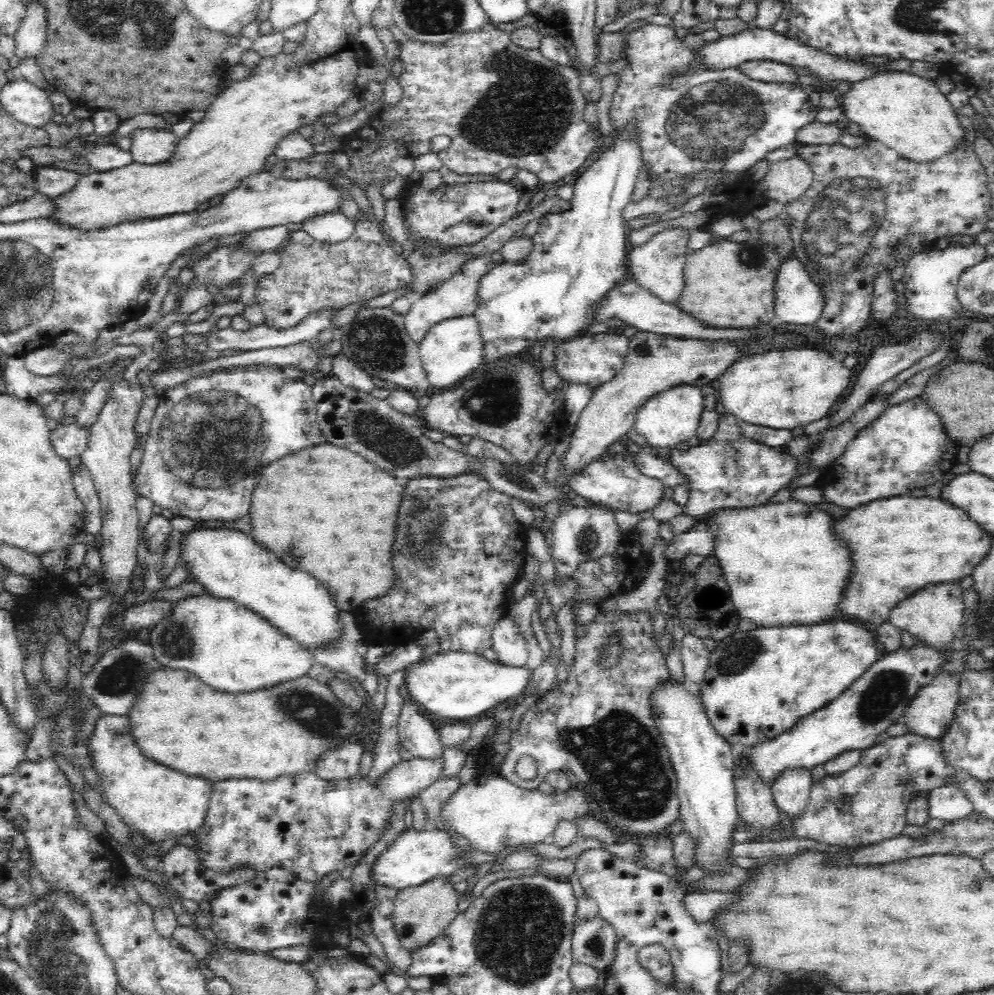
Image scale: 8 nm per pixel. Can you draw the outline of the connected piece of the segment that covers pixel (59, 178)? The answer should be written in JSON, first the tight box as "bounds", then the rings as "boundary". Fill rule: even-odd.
{"bounds":[33,165,80,199],"boundary":[[[50,165],[39,166],[33,172],[33,177],[36,177],[37,190],[52,199],[72,191],[77,186],[76,182],[80,180],[80,174],[77,171],[60,169]]]}

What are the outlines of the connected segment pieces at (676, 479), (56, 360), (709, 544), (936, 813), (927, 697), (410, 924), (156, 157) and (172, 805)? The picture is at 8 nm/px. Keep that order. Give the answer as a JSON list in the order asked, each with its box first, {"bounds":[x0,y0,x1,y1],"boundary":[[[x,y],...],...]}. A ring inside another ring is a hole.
[{"bounds":[636,450,688,488],"boundary":[[[640,450],[636,452],[636,463],[640,472],[659,480],[665,487],[676,488],[688,484],[688,476],[683,474],[670,459]]]},{"bounds":[22,345,69,377],"boundary":[[[50,345],[34,349],[30,354],[22,357],[26,368],[41,377],[54,376],[62,372],[69,357],[62,350],[59,351]]]},{"bounds":[666,521,716,563],"boundary":[[[697,521],[691,529],[675,535],[666,548],[666,560],[668,563],[680,560],[688,554],[701,556],[714,556],[716,550],[716,535],[708,521]]]},{"bounds":[927,784,975,822],"boundary":[[[950,784],[935,788],[927,796],[930,818],[952,822],[966,819],[975,812],[973,803],[969,800],[964,787]]]},{"bounds":[901,672,959,739],"boundary":[[[940,672],[909,702],[901,721],[909,733],[939,739],[946,734],[959,706],[959,677]]]},{"bounds":[392,877,459,955],"boundary":[[[448,877],[434,878],[421,886],[399,890],[392,912],[392,922],[400,947],[412,955],[431,946],[457,915],[458,897],[459,893],[453,888]]]},{"bounds":[130,128,180,165],"boundary":[[[138,128],[130,135],[130,154],[134,162],[145,165],[159,165],[172,158],[180,138],[167,129]]]},{"bounds":[91,715,212,843],"boundary":[[[103,715],[96,722],[91,751],[96,771],[103,778],[105,802],[119,813],[128,828],[138,829],[153,843],[174,839],[175,836],[195,836],[206,822],[212,798],[212,781],[184,776],[150,760],[134,740],[132,723],[127,716]]]}]

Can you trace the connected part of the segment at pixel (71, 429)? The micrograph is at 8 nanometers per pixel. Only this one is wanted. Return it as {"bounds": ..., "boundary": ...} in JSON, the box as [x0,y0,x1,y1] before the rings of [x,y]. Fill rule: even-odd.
{"bounds":[51,421,90,459],"boundary":[[[78,421],[72,424],[60,424],[51,431],[52,445],[56,452],[67,459],[81,456],[88,446],[88,438],[90,438],[90,427],[82,426]]]}

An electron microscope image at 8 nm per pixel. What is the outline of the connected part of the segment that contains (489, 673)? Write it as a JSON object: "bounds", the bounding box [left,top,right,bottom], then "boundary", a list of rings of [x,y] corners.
{"bounds":[406,652,533,720],"boundary":[[[438,652],[410,666],[406,686],[410,698],[436,716],[450,720],[477,720],[512,698],[521,699],[527,692],[532,674],[533,670],[528,670],[526,665],[505,666],[477,654]]]}

